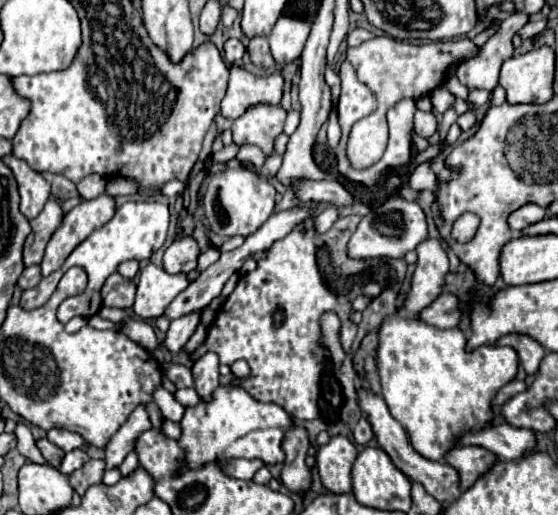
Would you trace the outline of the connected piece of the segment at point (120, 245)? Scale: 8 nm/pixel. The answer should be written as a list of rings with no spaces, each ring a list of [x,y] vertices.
[[[128,201],[128,203],[124,203],[122,207],[116,209],[114,217],[104,227],[94,231],[86,241],[82,241],[70,253],[70,257],[64,261],[64,265],[58,271],[54,271],[48,277],[44,277],[36,287],[26,289],[22,293],[20,307],[22,309],[36,309],[36,307],[44,305],[50,299],[52,291],[54,291],[54,283],[58,283],[58,279],[64,275],[64,271],[74,267],[74,265],[78,265],[78,267],[82,267],[86,271],[88,285],[86,285],[86,289],[80,295],[69,297],[60,304],[57,310],[57,319],[61,323],[68,323],[76,315],[90,319],[102,307],[100,289],[102,289],[106,277],[110,277],[122,261],[128,261],[128,259],[136,259],[136,261],[150,259],[150,255],[156,253],[164,245],[166,231],[168,231],[168,205],[164,205],[160,201]]]

